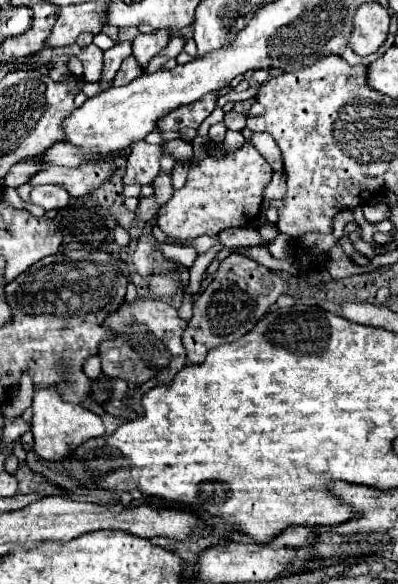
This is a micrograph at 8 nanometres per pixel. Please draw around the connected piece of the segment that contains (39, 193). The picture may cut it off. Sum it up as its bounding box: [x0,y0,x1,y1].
[31,185,69,211]

